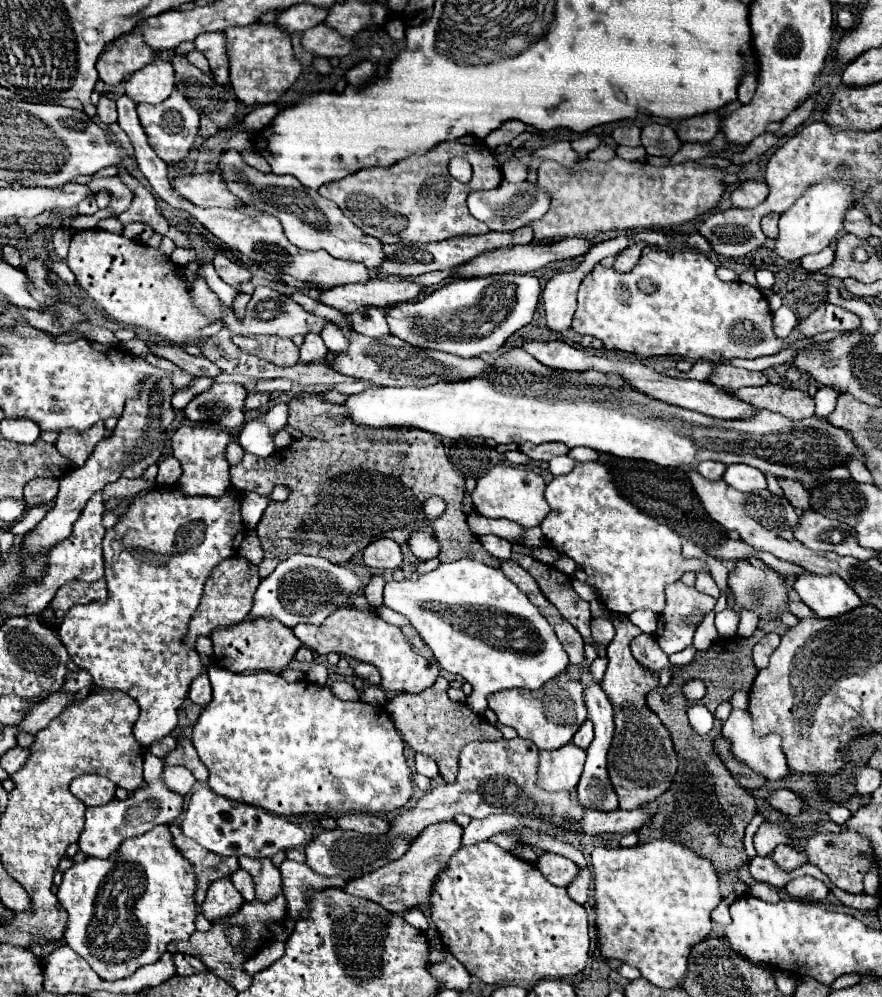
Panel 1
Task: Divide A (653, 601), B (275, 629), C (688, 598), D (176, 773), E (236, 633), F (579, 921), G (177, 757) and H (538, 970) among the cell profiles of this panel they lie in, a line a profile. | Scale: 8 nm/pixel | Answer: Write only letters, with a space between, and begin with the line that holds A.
A
B E
C
D
F H
G

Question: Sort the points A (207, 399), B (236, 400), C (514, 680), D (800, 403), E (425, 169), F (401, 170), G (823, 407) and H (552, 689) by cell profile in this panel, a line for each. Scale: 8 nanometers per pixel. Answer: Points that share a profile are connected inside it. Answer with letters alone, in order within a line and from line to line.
A B
C
D
E F
G
H

